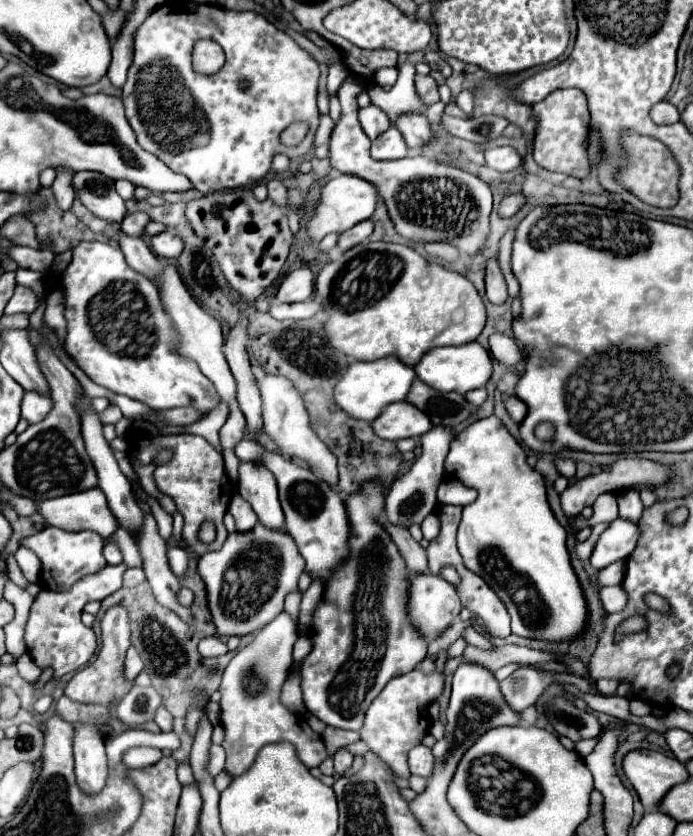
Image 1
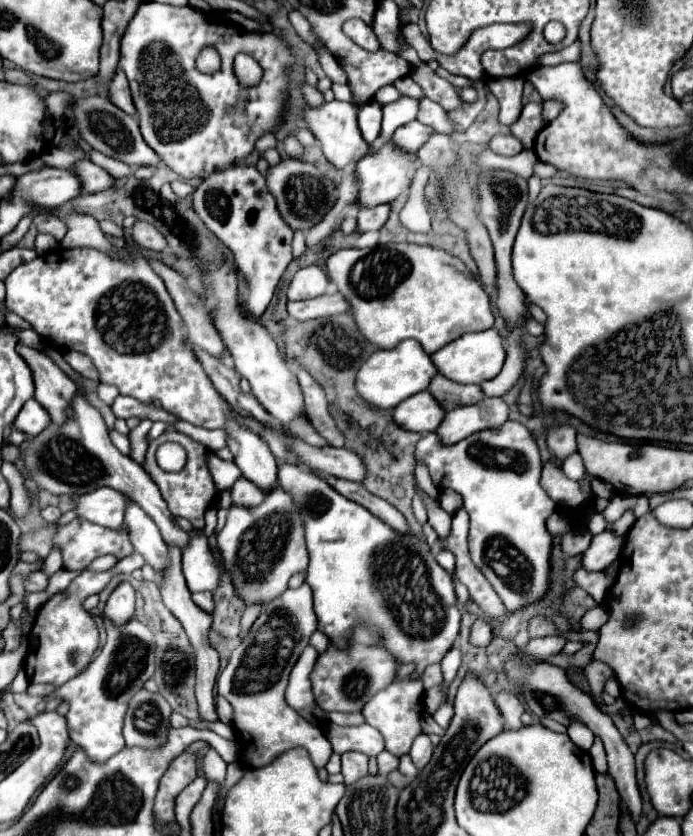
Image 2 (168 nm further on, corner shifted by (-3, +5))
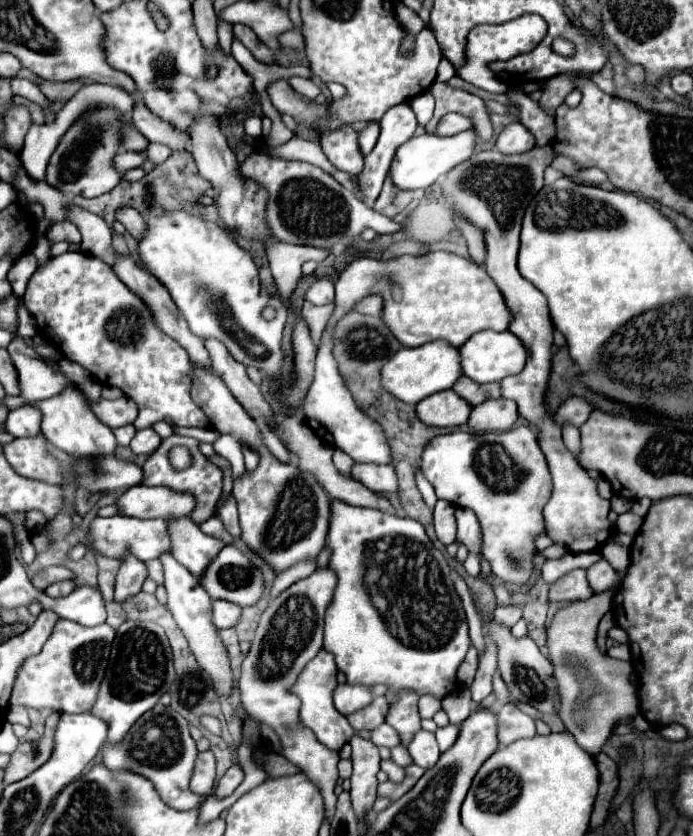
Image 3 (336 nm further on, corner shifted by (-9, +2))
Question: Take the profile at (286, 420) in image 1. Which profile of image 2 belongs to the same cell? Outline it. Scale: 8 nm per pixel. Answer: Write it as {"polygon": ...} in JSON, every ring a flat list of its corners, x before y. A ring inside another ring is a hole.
{"polygon":[[222,264,222,268,214,268,214,272,204,272,204,274,208,278,208,284,204,286,206,294,210,296,208,306,214,308,214,314,212,314,214,324,232,354,236,372,250,382,252,394,264,406,264,410,276,418,276,422,290,424,298,418,308,420,308,414,304,408,304,396,302,396,296,374,292,374,286,368,286,362,276,348,276,342,270,338,270,334,264,330,264,326,246,318,244,312,240,310,238,292,236,292,238,276,236,276,234,268,230,268,228,264]]}

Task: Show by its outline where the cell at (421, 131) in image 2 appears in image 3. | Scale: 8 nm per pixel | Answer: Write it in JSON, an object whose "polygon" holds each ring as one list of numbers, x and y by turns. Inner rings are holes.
{"polygon":[[448,113,436,127,436,135,456,135,464,129,472,129,472,119,460,113]]}

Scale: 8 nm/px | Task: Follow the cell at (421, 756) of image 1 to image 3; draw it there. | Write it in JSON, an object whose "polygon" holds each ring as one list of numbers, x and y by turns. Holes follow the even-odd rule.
{"polygon":[[420,729,414,735,412,743,408,745,408,751,410,751,414,763,420,765,422,769,434,767,436,761,438,761,438,757,440,757,440,751,438,751,438,743,436,743,434,733,424,731,424,729]]}

